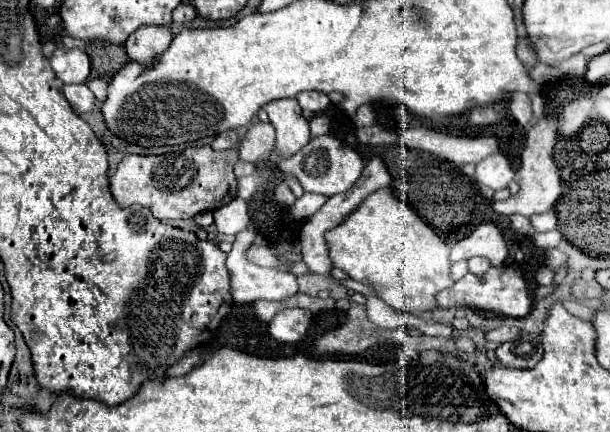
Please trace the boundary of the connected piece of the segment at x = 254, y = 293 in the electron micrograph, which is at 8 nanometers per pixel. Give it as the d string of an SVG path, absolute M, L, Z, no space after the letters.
M246 227L244 231L240 231L236 235L236 241L232 245L232 251L228 253L228 261L226 267L230 271L230 293L234 297L234 303L238 305L246 305L246 303L254 303L258 299L266 299L266 301L286 301L292 295L298 293L298 283L296 283L296 275L292 273L282 273L278 269L266 269L260 267L256 263L252 263L250 259L246 259L246 251L248 247L254 243L256 239L256 229L254 227Z

